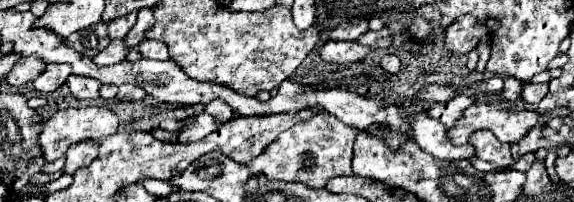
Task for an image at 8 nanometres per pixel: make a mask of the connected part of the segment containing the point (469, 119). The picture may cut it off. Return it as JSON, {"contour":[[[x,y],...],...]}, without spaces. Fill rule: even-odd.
{"contour":[[[477,100],[456,127],[448,129],[448,135],[454,145],[466,143],[470,133],[476,129],[490,129],[500,141],[516,143],[520,141],[540,119],[536,111],[518,111],[518,109],[497,108],[493,103]]]}

